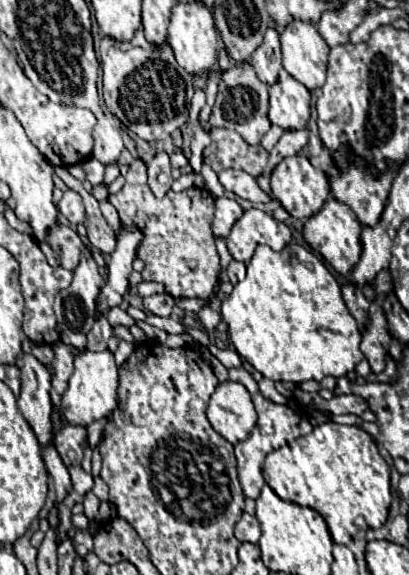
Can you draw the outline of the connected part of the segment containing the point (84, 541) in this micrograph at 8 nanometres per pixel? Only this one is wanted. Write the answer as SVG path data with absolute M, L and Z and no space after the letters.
M77 529L77 535L75 535L75 551L85 557L85 551L91 551L93 549L93 535L85 535L83 529Z

